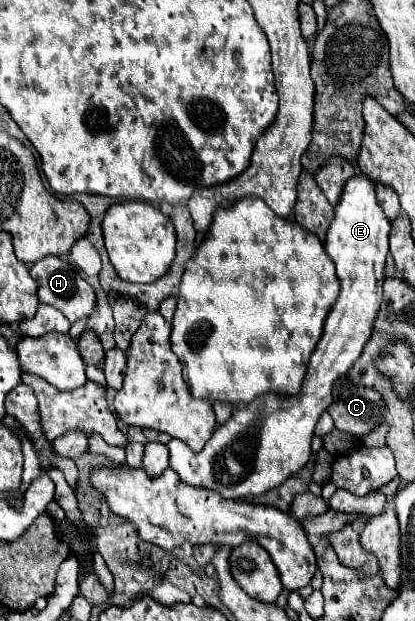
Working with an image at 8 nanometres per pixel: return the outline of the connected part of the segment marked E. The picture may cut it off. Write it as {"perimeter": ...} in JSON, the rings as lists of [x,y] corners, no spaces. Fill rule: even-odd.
{"perimeter":[[[356,175],[346,183],[346,191],[338,207],[334,207],[334,213],[324,245],[336,265],[340,295],[330,317],[326,317],[322,339],[310,357],[300,393],[282,401],[276,395],[262,395],[254,399],[254,403],[238,407],[232,417],[214,431],[200,453],[194,453],[180,439],[172,439],[166,445],[170,451],[170,467],[184,483],[214,489],[224,499],[246,499],[282,485],[310,459],[314,427],[322,411],[332,403],[334,381],[350,371],[370,339],[382,303],[384,263],[388,255],[390,221],[382,215],[374,195],[374,183],[366,175]]]}

